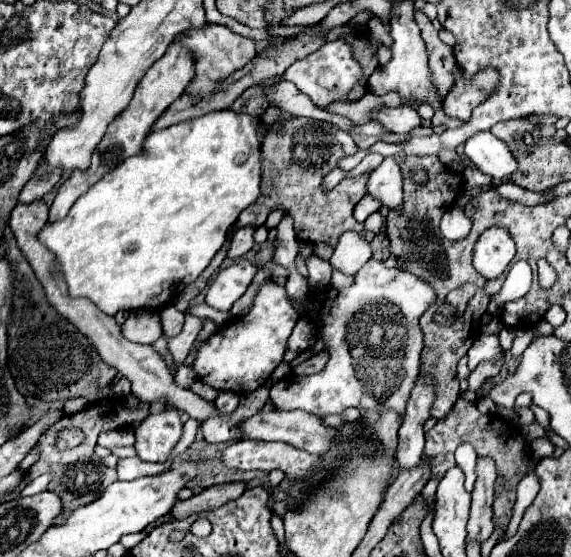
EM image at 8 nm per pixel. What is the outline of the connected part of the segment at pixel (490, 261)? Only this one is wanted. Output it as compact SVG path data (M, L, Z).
M488 228L474 246L474 268L484 278L500 276L512 262L516 246L504 228Z

